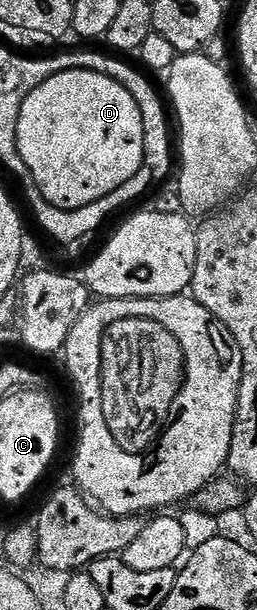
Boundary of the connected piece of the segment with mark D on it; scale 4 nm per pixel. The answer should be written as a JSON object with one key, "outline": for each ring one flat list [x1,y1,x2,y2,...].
{"outline":[[65,70,53,74,24,100,18,121,18,151,46,200,61,210,84,208,139,177,147,165,144,120,132,92,109,74]]}

